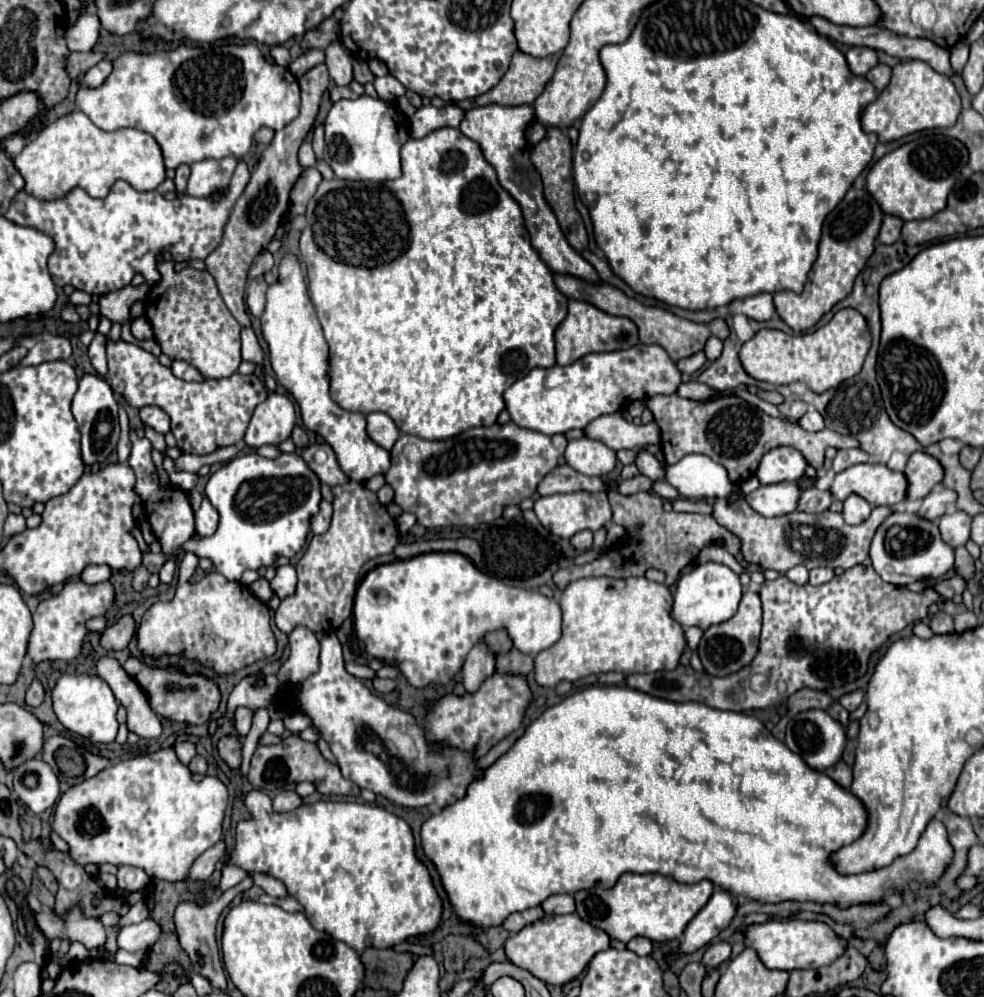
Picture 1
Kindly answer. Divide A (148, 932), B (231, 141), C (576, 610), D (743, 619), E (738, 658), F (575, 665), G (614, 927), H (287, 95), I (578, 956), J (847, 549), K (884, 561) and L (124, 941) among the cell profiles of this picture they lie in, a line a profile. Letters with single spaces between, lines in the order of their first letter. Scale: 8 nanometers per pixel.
A L
B H
C F
D E
G
I
J
K

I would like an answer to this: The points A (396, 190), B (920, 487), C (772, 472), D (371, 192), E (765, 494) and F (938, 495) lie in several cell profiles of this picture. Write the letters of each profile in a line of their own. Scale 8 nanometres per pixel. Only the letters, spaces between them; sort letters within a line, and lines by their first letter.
A D
B
C
E
F

